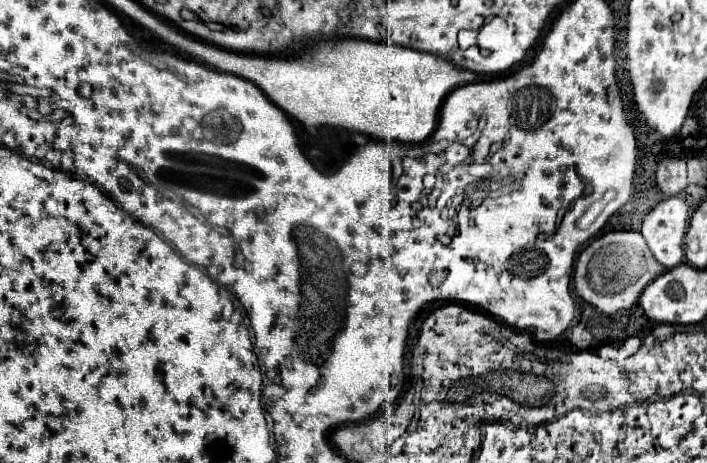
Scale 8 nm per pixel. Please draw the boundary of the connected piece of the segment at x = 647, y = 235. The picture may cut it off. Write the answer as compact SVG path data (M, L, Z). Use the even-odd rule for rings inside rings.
M681 196L661 200L643 220L641 234L659 264L667 270L683 262L683 238L689 226L689 208Z

